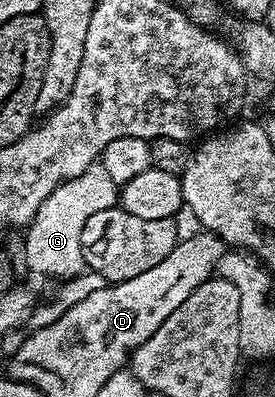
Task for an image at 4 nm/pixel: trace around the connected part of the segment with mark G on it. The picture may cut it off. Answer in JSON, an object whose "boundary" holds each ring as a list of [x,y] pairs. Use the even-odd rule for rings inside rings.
{"boundary":[[[95,163],[67,181],[61,181],[44,199],[40,211],[36,211],[32,224],[25,230],[24,248],[26,268],[30,273],[48,273],[59,279],[79,277],[86,269],[86,260],[82,254],[82,232],[84,223],[96,215],[96,211],[115,208],[120,197],[119,186],[108,179],[108,171]]]}

